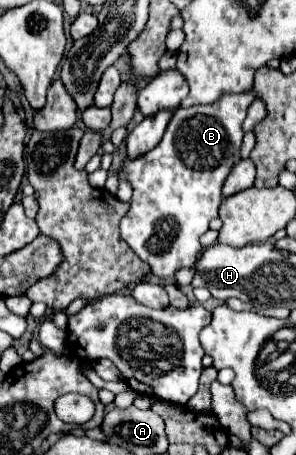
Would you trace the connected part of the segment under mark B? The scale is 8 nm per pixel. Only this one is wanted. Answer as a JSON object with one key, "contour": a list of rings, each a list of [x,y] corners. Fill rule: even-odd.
{"contour":[[[222,95],[208,105],[192,105],[188,109],[178,107],[162,141],[148,151],[146,155],[130,161],[126,165],[128,181],[134,189],[130,211],[120,221],[120,235],[132,247],[132,251],[152,267],[156,277],[170,277],[176,269],[192,267],[202,253],[200,235],[208,231],[210,219],[218,217],[218,207],[222,203],[222,183],[228,177],[230,169],[240,161],[240,143],[242,143],[242,121],[246,109],[252,101],[252,95]]]}

